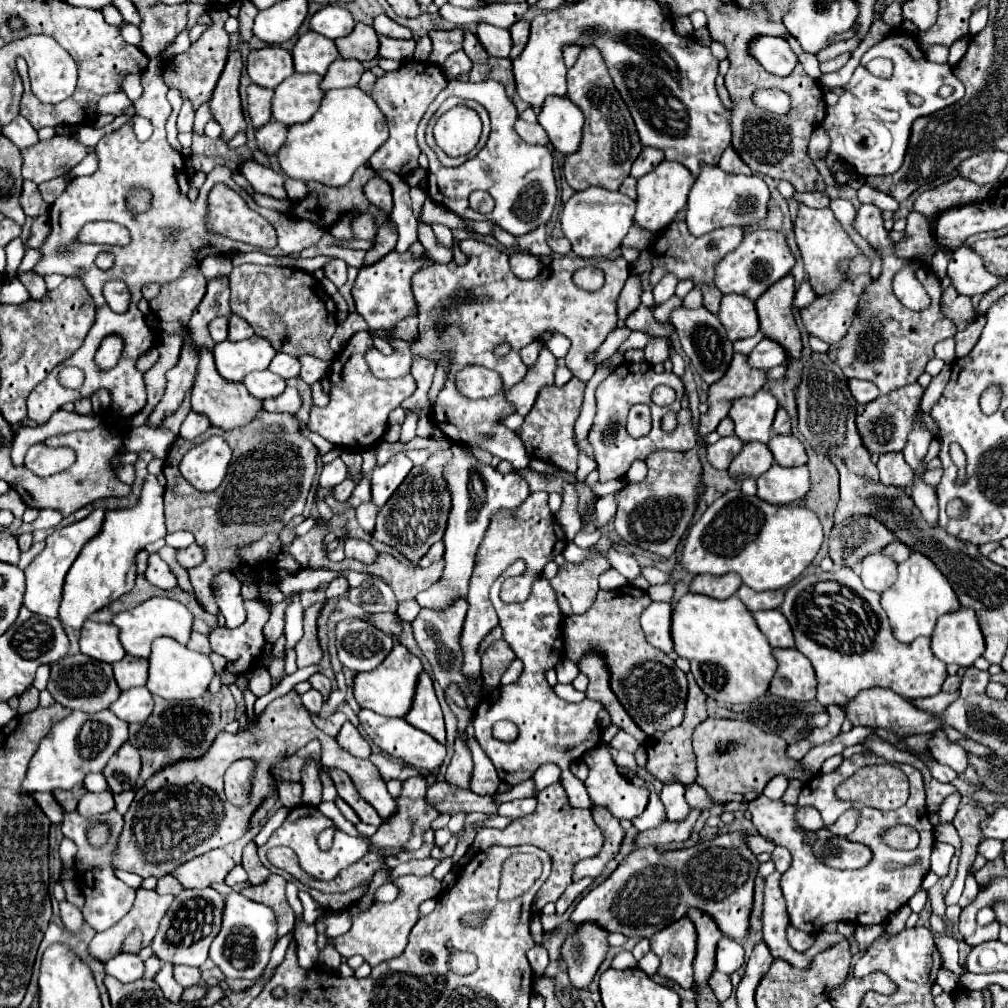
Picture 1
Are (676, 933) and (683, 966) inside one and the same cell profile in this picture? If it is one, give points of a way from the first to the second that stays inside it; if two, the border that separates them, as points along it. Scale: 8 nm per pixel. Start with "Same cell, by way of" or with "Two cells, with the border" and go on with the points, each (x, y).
Same cell, by way of (686, 949)

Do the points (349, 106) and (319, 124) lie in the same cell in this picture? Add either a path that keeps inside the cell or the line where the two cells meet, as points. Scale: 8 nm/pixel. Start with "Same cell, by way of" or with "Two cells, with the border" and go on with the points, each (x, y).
Same cell, by way of (334, 121)

